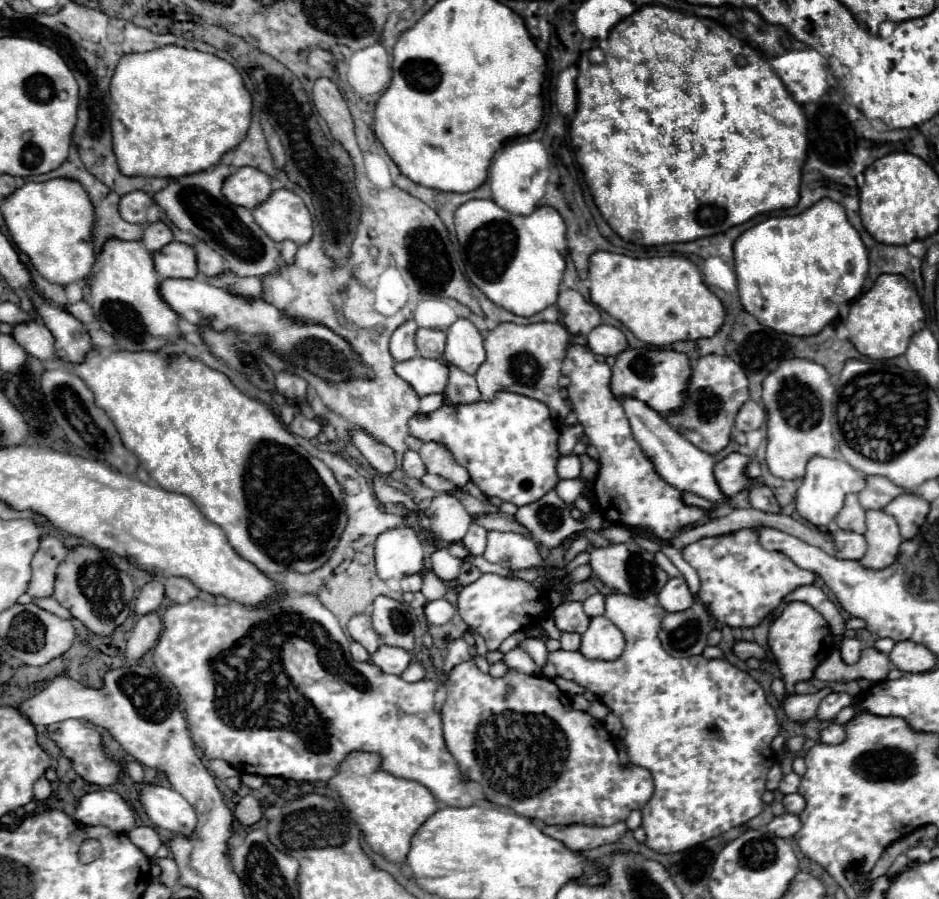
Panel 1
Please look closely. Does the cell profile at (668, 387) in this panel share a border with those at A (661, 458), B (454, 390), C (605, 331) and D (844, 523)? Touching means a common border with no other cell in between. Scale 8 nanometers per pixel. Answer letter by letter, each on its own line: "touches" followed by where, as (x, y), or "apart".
A: touches (644, 403)
B: apart
C: touches (622, 350)
D: apart

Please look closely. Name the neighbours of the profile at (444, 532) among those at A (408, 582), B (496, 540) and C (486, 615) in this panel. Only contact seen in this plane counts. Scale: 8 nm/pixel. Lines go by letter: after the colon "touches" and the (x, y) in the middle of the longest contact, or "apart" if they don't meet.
A: apart
B: apart
C: apart

